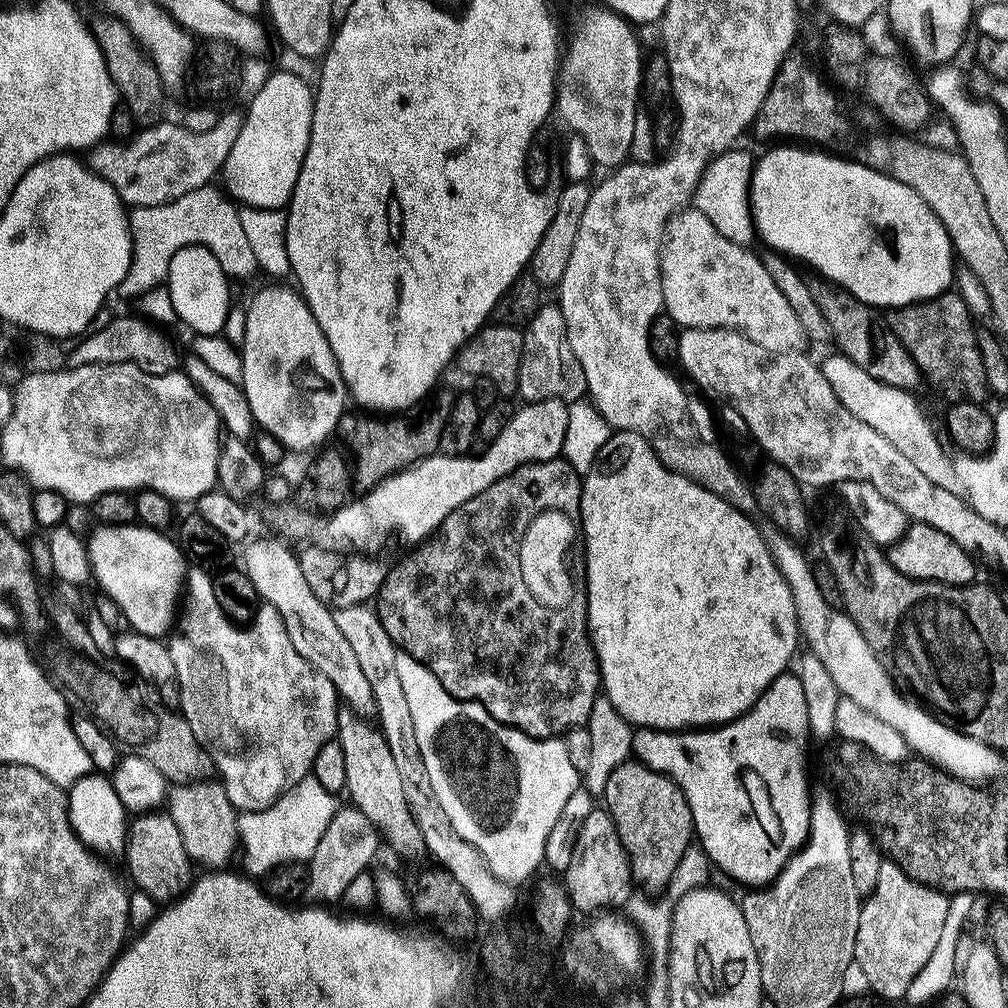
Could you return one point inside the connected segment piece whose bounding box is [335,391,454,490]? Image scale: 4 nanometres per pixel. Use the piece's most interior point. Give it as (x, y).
(379, 446)

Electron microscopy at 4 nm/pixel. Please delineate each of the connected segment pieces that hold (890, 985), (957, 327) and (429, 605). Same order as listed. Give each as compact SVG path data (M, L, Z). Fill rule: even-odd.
M881 863L874 890L860 905L853 952L873 993L876 991L884 1000L903 1001L907 997L910 982L938 946L948 901L945 893L912 880L897 864Z
M955 290L941 292L929 300L906 304L887 313L888 328L906 346L906 350L920 367L920 375L945 396L945 401L961 404L968 400L979 404L989 395L984 380L982 358L976 341L977 329L972 328L974 317Z
M560 458L555 461L556 476L552 472L539 472L541 469L534 464L523 464L520 468L515 468L508 476L504 476L498 482L494 482L482 494L470 498L462 506L458 506L436 527L436 531L428 537L426 543L419 549L420 557L412 560L409 564L400 564L396 569L389 571L384 577L380 591L374 600L374 611L379 616L386 634L396 646L403 651L410 653L415 660L422 662L442 682L445 690L456 700L475 700L477 704L484 707L495 720L505 726L515 726L528 734L535 734L544 738L553 728L553 733L560 734L565 730L576 729L587 725L588 715L594 706L601 687L600 669L595 659L588 658L580 664L580 673L576 676L576 689L571 692L572 677L576 674L576 666L572 662L567 662L573 647L584 647L585 650L591 647L591 637L588 634L588 590L586 578L578 578L576 588L570 584L570 574L564 574L564 580L570 586L570 596L566 600L560 600L560 530L568 530L570 526L570 542L578 542L582 532L580 527L581 490L583 488L582 476L573 470L571 464ZM512 536L520 540L512 548ZM513 552L516 556L525 556L532 560L529 564L524 564L521 568L516 568L512 572L512 560L508 555ZM512 584L516 588L521 588L524 593L520 597L512 596Z

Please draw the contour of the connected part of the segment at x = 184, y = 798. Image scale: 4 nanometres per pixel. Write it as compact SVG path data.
M208 778L195 782L177 784L167 793L166 812L172 817L174 826L178 826L178 834L182 834L182 846L186 846L186 854L197 865L205 864L205 869L216 870L228 860L228 855L238 848L236 833L235 808L226 798L224 785L220 782L211 784Z

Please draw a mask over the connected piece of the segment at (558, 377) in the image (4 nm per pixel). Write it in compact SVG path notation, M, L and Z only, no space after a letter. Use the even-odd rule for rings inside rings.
M541 303L534 318L523 329L522 335L524 347L520 353L520 369L516 387L518 396L522 398L521 401L583 401L588 391L586 374L582 374L582 366L578 358L574 358L570 350L570 338L566 334L566 320L562 318L559 303Z

